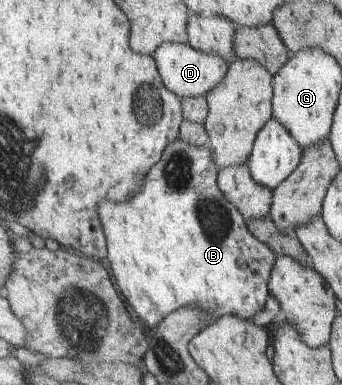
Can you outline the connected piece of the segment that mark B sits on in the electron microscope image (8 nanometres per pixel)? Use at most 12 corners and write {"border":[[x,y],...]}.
{"border":[[179,138],[101,222],[149,329],[252,320],[277,256]]}

